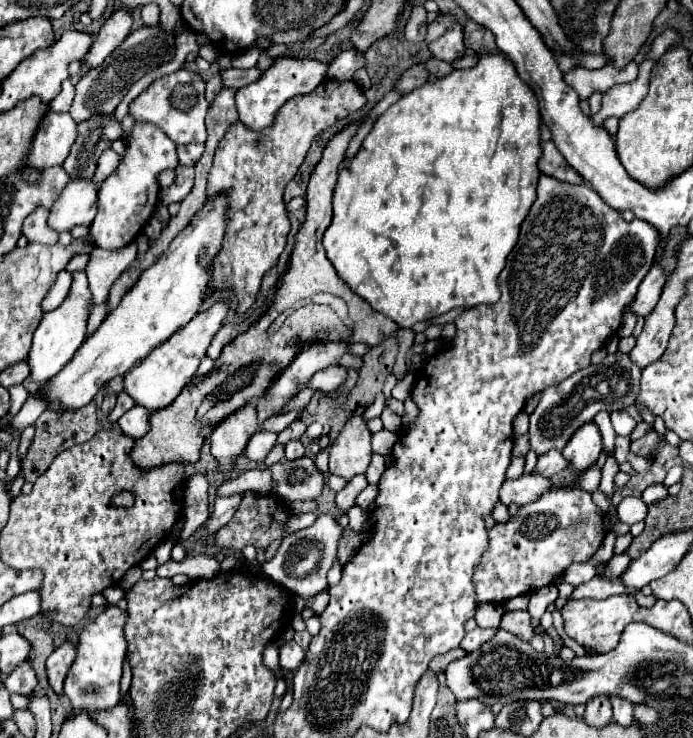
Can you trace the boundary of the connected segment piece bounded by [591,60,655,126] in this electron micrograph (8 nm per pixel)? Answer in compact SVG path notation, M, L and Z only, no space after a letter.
M645 60L639 64L639 74L637 74L635 82L627 82L627 84L619 84L619 86L609 88L603 94L601 110L591 116L595 126L603 126L603 122L611 116L623 118L627 112L633 112L635 108L639 108L639 104L647 96L649 76L651 76L653 68L655 68L655 60Z

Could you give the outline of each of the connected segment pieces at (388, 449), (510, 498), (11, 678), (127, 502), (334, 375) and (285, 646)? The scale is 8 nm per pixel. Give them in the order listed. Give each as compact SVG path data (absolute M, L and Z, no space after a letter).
M382 429L381 431L372 434L372 450L383 456L391 455L396 441L397 436L395 433Z
M523 474L517 480L505 480L499 492L499 502L503 502L505 506L517 504L527 506L531 502L535 502L535 498L539 498L539 494L545 494L547 490L559 488L557 484L553 484L549 478L543 478L539 474Z
M23 662L15 672L11 672L9 676L5 676L3 684L9 690L9 694L29 696L35 690L35 686L37 686L37 676L35 676L31 664Z
M121 490L119 494L115 494L115 498L111 498L111 504L117 508L129 508L133 504L133 494L129 490Z
M329 366L327 370L323 372L317 372L311 382L309 382L309 388L313 390L323 390L323 392L335 392L345 380L347 380L347 368L343 366Z
M293 640L283 642L281 648L279 648L279 664L285 670L299 668L299 662L303 662L303 656L305 656L303 648L299 644L295 644Z

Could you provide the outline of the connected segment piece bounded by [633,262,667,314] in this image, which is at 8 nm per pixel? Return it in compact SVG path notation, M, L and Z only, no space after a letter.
M655 262L637 290L633 312L635 314L649 314L655 308L655 304L659 302L659 296L661 296L665 282L667 282L665 270Z

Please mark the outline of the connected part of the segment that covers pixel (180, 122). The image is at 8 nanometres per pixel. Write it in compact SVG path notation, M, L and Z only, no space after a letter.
M181 68L171 76L163 76L155 80L149 88L145 88L131 104L129 116L135 122L149 122L161 128L177 146L205 142L205 114L209 104L205 102L205 82L199 74Z

